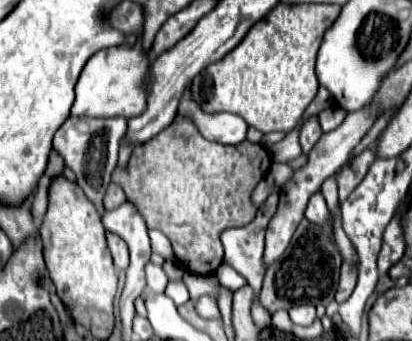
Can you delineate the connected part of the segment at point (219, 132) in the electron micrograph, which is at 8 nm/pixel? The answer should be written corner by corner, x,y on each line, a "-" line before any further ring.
190,87
184,91
176,117
188,117
206,141
216,141
224,145
236,145
246,139
246,121
234,113
202,113
198,103
192,99

